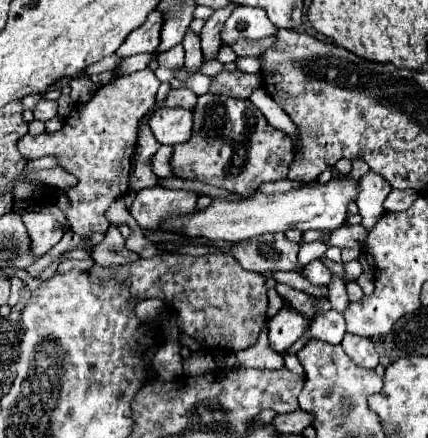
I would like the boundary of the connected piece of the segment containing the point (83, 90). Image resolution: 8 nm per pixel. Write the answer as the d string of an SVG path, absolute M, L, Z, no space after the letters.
M86 76L72 78L72 80L70 80L70 88L72 88L70 96L72 96L74 102L86 102L86 100L90 100L90 96L96 92L96 86L94 86L92 80L86 78Z

